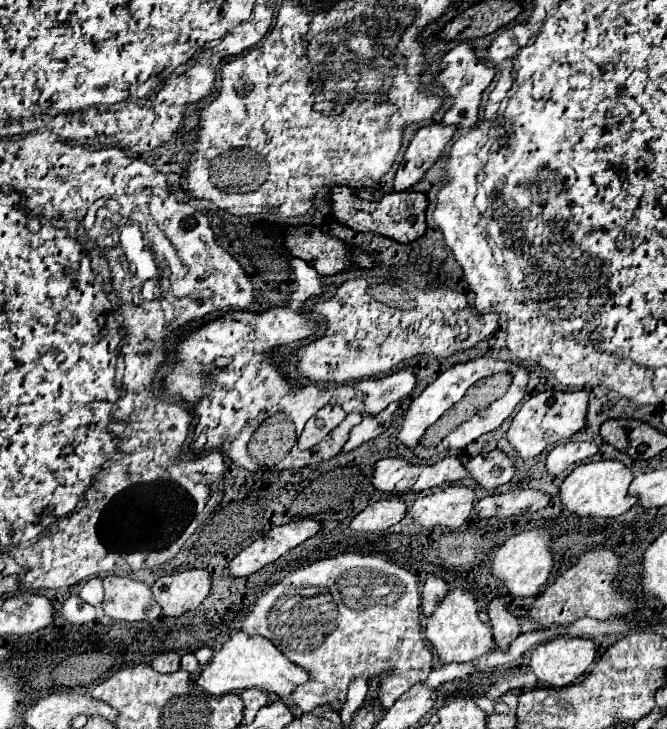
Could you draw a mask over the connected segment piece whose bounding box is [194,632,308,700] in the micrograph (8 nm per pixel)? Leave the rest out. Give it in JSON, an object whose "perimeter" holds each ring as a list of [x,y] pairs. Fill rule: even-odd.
{"perimeter":[[[238,632],[216,652],[216,656],[206,666],[202,666],[202,670],[194,682],[212,696],[224,696],[228,692],[260,688],[264,692],[274,692],[276,696],[286,700],[296,686],[308,682],[308,672],[304,672],[304,670],[300,670],[300,666],[292,664],[264,636],[248,636],[244,632]]]}

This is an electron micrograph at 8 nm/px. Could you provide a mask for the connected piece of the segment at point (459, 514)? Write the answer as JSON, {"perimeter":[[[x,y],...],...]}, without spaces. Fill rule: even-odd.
{"perimeter":[[[448,486],[426,498],[414,500],[410,514],[424,528],[462,526],[476,504],[476,492],[468,486]]]}

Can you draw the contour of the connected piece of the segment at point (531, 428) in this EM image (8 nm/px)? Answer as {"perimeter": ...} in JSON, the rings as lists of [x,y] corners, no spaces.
{"perimeter":[[[546,390],[542,394],[534,394],[522,404],[518,414],[514,416],[512,426],[508,430],[508,440],[516,448],[520,458],[530,460],[538,456],[544,448],[568,440],[570,436],[580,432],[586,424],[586,410],[588,410],[588,392],[584,390],[576,392]]]}

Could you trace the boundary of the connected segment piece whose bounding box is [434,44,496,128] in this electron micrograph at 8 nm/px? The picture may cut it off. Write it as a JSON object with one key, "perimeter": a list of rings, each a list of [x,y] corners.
{"perimeter":[[[458,44],[454,50],[450,50],[440,68],[442,72],[438,74],[434,86],[444,88],[444,92],[454,100],[452,108],[444,114],[444,124],[454,124],[454,126],[466,126],[472,128],[478,122],[478,110],[480,110],[480,100],[482,100],[482,92],[490,86],[490,82],[496,76],[496,70],[492,66],[486,66],[476,54],[474,54],[474,46],[470,44]]]}

